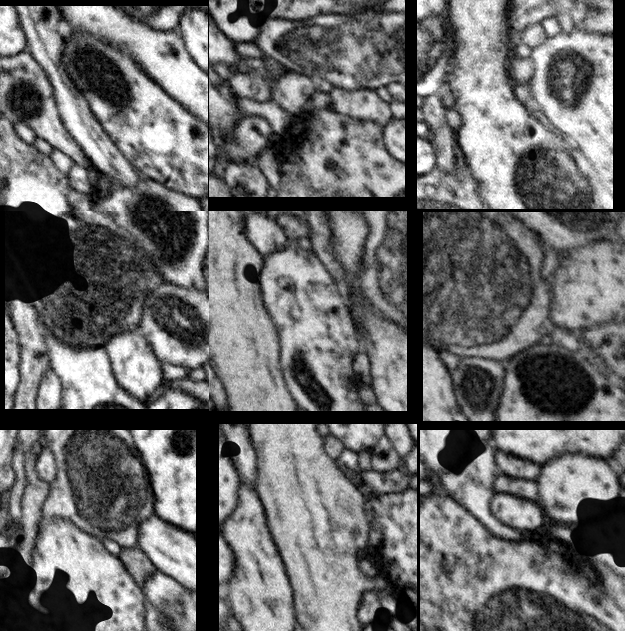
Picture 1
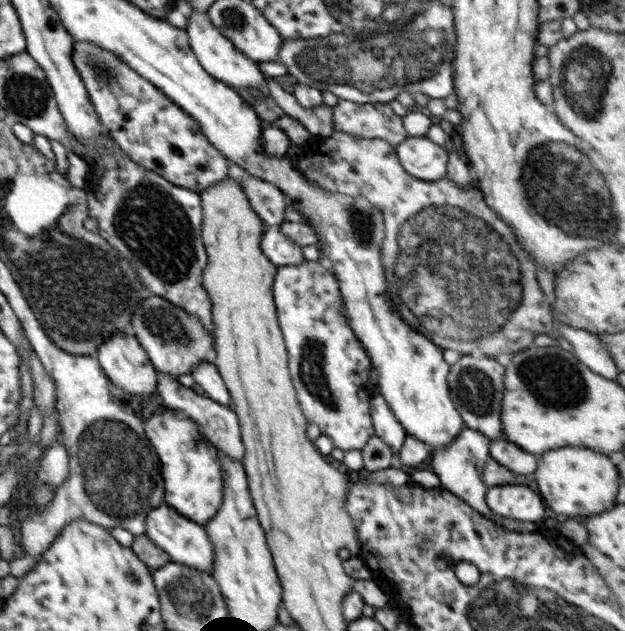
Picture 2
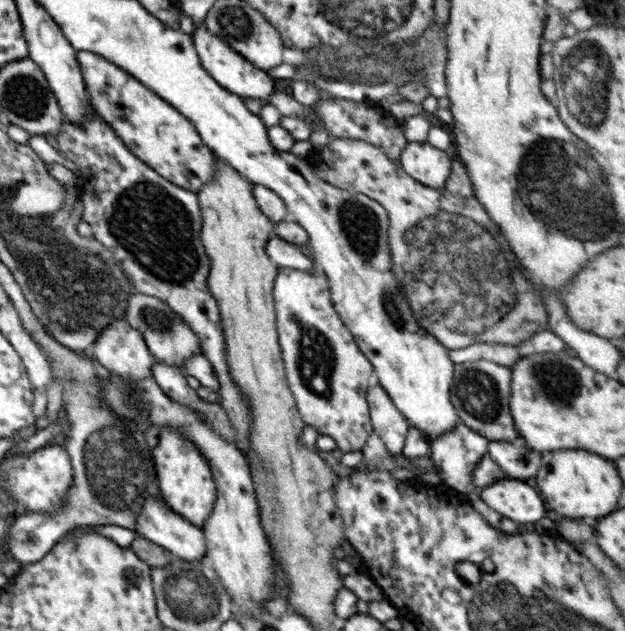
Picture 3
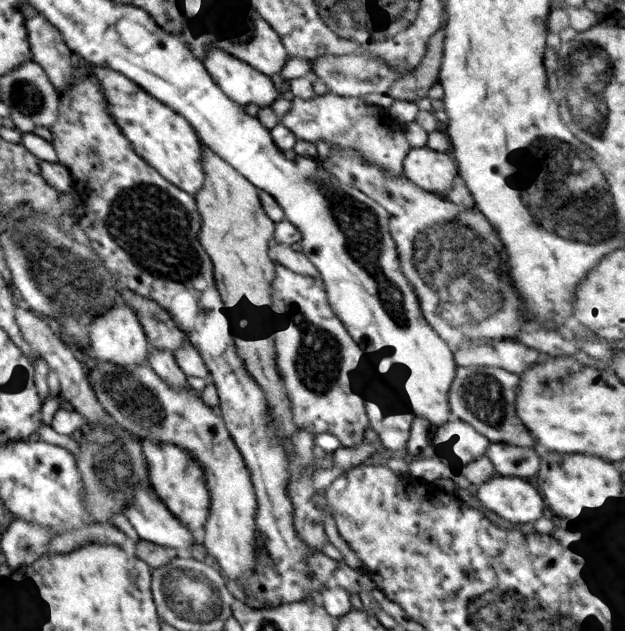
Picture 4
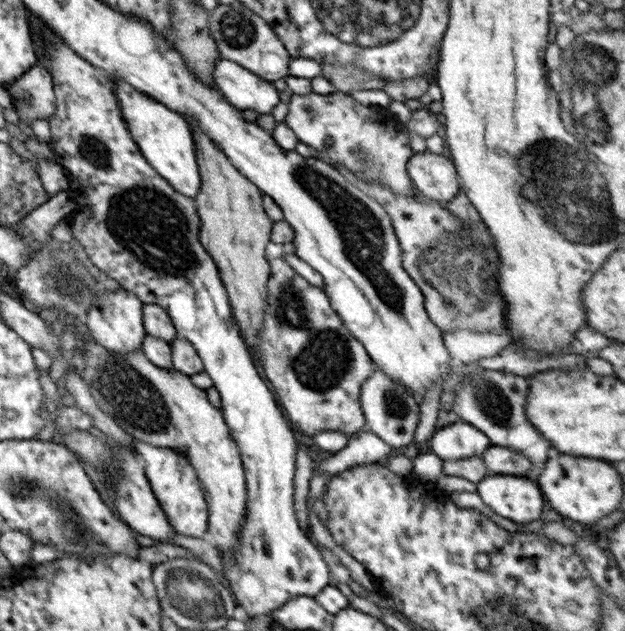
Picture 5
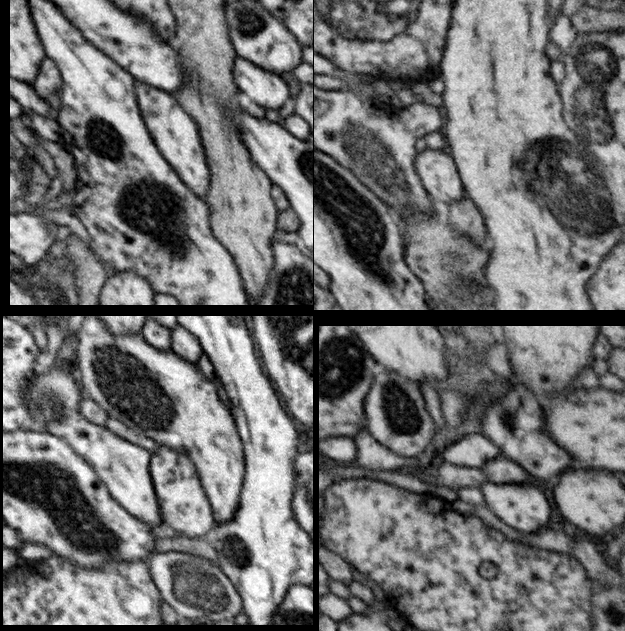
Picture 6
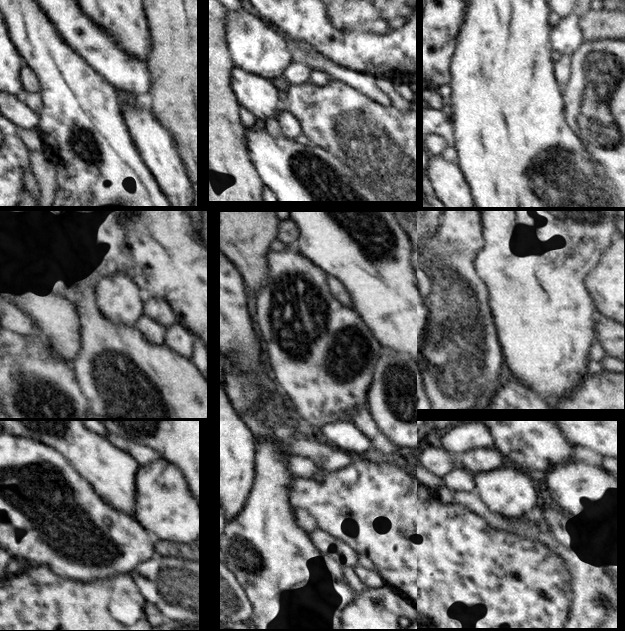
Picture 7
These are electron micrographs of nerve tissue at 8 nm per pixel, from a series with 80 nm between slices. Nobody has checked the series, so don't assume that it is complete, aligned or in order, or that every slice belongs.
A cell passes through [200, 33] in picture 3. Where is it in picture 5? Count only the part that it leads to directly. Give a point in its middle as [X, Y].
[246, 90]

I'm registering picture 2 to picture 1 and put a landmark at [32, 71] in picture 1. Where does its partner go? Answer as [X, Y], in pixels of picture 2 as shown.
[33, 66]

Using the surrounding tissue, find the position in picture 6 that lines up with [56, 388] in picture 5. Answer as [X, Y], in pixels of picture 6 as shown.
[58, 381]

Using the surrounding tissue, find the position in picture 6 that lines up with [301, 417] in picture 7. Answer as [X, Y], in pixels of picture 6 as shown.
[292, 409]

